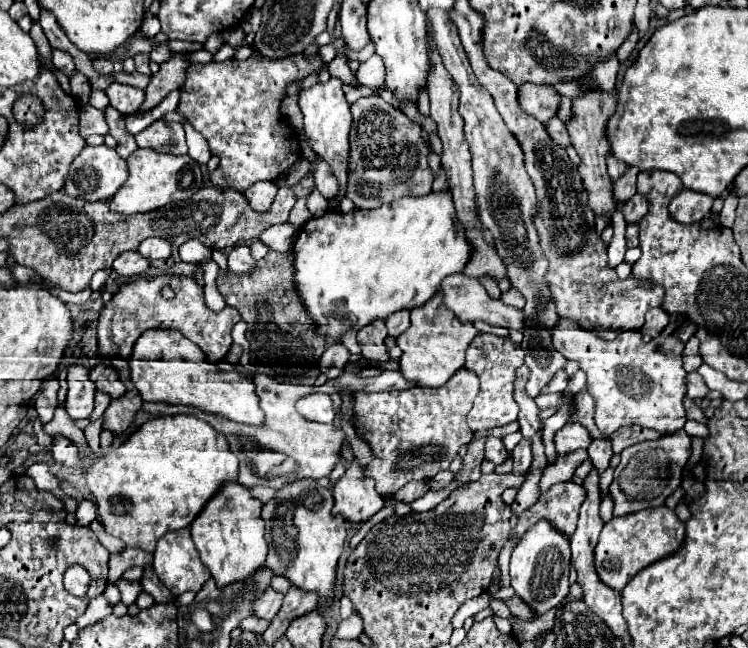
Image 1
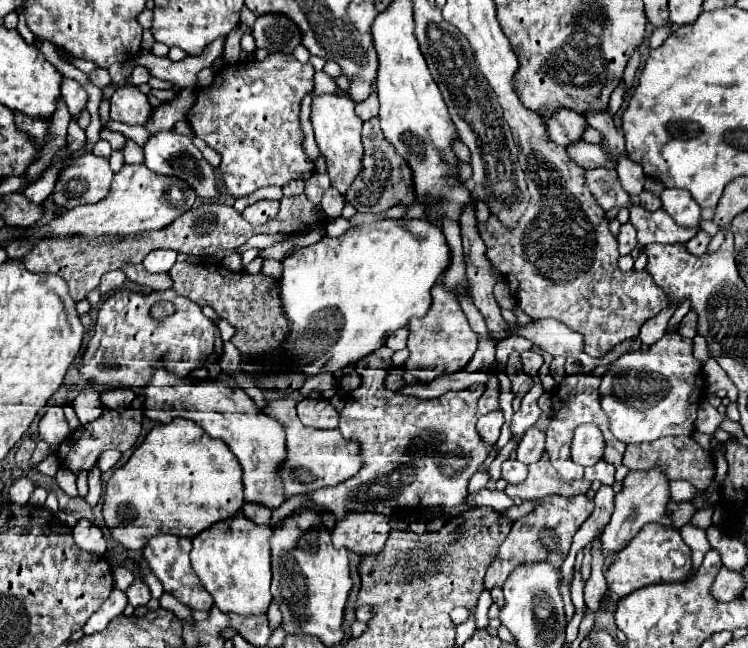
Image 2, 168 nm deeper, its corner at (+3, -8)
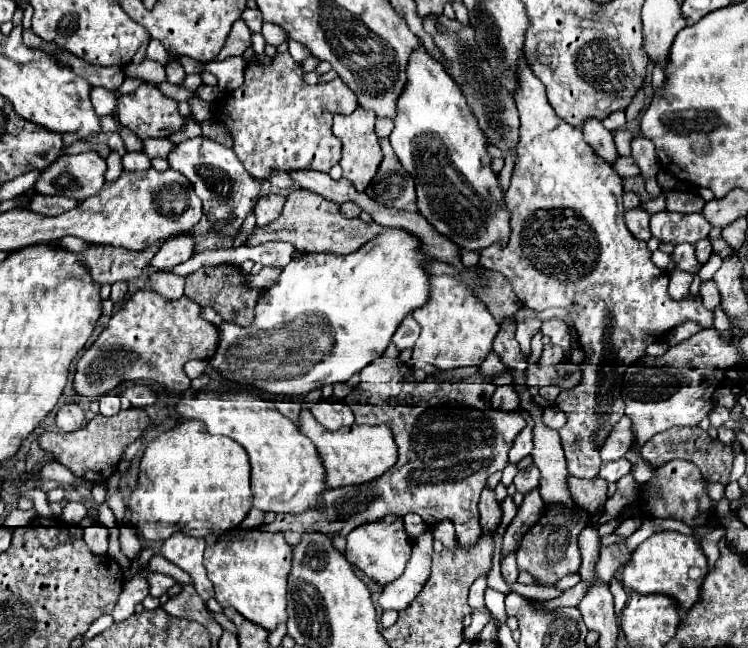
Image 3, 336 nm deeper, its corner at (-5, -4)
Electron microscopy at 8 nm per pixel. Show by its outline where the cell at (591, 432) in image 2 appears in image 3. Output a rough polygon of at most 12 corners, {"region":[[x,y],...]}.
{"region":[[623,416],[601,446],[601,460],[619,460],[633,444],[631,418]]}

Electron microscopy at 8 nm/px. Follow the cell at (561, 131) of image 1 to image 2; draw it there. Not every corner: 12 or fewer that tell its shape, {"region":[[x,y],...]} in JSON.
{"region":[[597,144],[567,146],[571,162],[583,168],[615,168]]}

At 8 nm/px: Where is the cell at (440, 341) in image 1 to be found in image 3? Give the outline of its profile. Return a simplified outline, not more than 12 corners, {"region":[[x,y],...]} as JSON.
{"region":[[429,276],[413,360],[479,366],[499,322],[457,276]]}

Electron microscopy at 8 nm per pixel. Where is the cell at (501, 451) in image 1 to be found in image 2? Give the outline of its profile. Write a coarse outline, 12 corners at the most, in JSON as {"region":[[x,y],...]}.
{"region":[[517,460],[501,464],[501,476],[509,482],[525,480],[527,466]]}

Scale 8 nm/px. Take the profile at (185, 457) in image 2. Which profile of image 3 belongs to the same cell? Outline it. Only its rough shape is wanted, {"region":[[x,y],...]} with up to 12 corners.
{"region":[[199,420],[147,444],[131,524],[236,529],[247,452]]}

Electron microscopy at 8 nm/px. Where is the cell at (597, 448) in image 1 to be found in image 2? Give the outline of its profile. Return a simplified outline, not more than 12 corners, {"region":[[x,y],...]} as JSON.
{"region":[[601,458],[585,468],[585,480],[611,486],[615,466]]}

